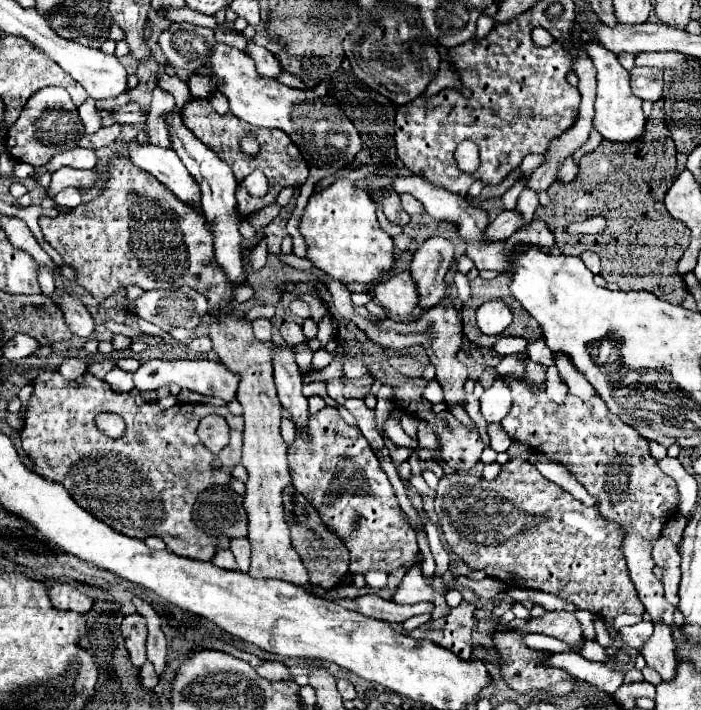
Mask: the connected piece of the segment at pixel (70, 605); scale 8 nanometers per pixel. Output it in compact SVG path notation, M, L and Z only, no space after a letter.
M54 585L48 591L48 597L52 601L52 607L60 611L74 611L84 615L92 609L92 599L88 599L84 593L80 593L72 585Z

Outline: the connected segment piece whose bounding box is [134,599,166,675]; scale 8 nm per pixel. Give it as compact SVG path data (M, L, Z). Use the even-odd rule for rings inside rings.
M134 599L134 605L142 617L146 617L148 623L148 661L154 665L154 671L162 675L166 665L166 637L160 629L160 615L154 611L152 605Z

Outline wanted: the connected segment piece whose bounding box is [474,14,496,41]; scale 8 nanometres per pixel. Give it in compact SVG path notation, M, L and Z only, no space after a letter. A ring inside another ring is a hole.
M482 14L477 20L477 31L474 39L476 39L476 41L484 39L495 25L496 23L493 17Z

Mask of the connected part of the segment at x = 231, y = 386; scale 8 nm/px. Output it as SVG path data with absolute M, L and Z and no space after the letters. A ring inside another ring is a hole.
M196 359L196 361L148 361L146 365L142 365L136 373L134 373L134 389L136 391L152 391L158 389L162 385L180 385L186 387L190 391L196 391L200 395L210 395L210 397L220 397L226 403L230 403L236 397L236 389L240 383L240 377L236 373L232 373L224 363L220 361L210 361L210 359ZM152 367L152 377L144 377L144 369Z

